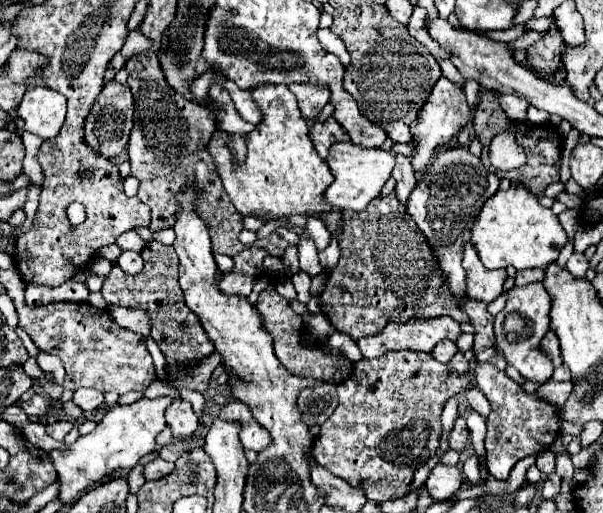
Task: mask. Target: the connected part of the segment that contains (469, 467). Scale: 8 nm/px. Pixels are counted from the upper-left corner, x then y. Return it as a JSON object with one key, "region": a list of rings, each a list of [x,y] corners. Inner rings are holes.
{"region":[[[475,455],[467,457],[467,461],[463,463],[463,473],[469,479],[469,483],[473,483],[473,485],[481,481],[481,475],[479,475],[479,459]]]}

